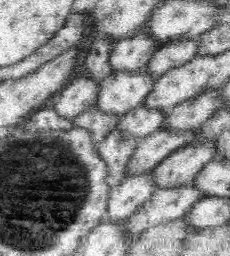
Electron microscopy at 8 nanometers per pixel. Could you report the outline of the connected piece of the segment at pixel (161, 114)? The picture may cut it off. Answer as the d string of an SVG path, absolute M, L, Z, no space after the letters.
M143 103L120 116L117 128L127 131L139 139L167 126L167 111L149 108Z

